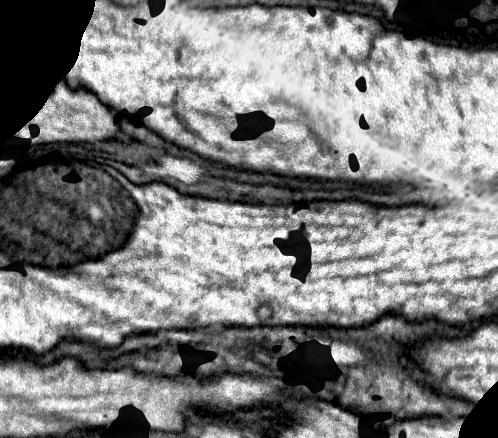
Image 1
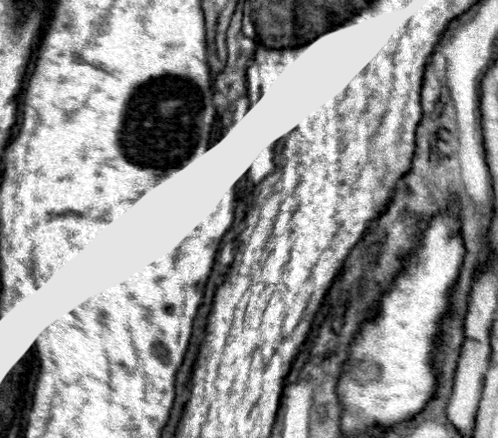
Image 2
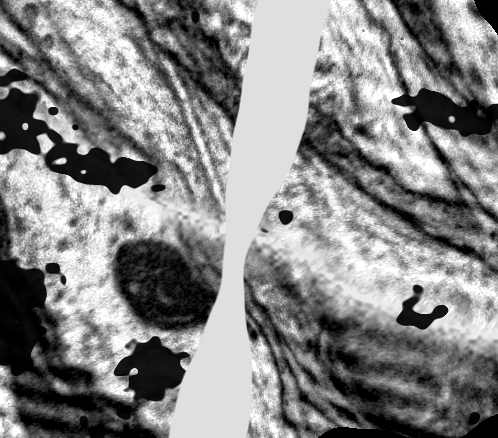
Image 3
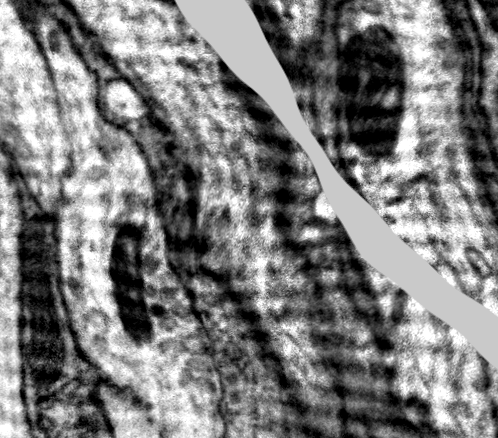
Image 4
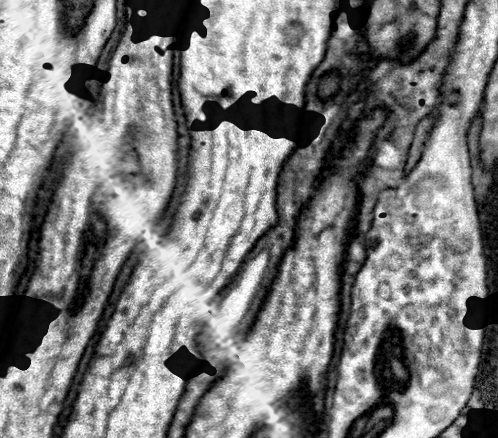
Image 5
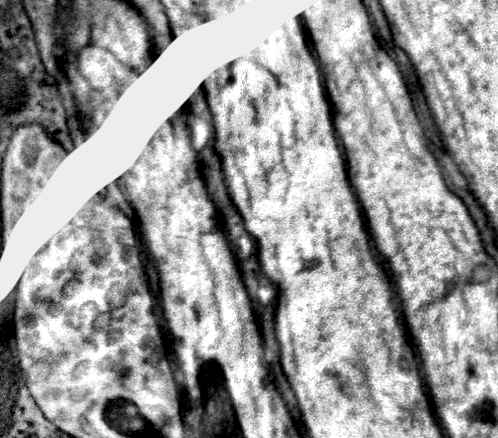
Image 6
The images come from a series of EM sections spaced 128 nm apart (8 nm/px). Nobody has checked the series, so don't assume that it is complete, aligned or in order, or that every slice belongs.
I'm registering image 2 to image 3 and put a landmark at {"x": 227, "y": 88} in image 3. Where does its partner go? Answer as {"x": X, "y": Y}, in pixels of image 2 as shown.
{"x": 336, "y": 301}

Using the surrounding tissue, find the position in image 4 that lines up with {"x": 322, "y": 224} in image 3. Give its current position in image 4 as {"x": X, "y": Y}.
{"x": 193, "y": 110}

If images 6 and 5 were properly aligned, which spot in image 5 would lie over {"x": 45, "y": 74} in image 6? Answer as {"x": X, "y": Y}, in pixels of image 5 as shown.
{"x": 435, "y": 113}

